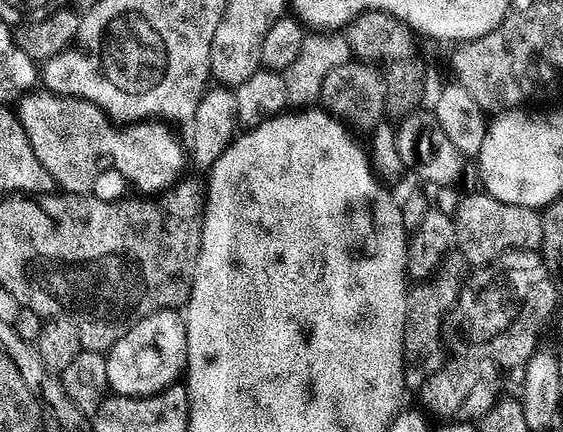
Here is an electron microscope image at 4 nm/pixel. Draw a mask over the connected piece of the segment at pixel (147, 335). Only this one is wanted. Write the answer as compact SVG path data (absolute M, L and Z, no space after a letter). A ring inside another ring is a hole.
M164 308L147 314L105 356L107 382L118 396L153 396L182 379L187 362L187 330L180 311Z

